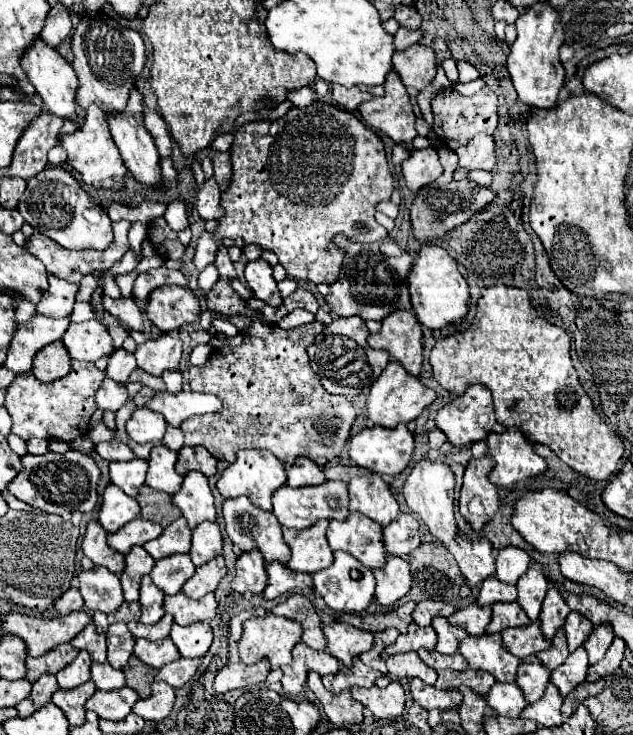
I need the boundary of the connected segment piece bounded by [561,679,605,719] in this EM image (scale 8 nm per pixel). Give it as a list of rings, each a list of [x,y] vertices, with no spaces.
[[[599,679],[597,683],[589,683],[589,681],[579,683],[579,685],[565,697],[565,701],[563,701],[563,709],[561,709],[563,719],[569,719],[571,713],[577,709],[577,705],[579,705],[585,697],[589,697],[589,695],[599,695],[599,693],[603,691],[603,687],[605,687],[605,681],[603,681],[603,679]]]

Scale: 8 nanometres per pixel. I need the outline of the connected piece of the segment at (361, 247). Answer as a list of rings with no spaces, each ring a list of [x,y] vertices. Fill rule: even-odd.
[[[337,235],[333,241],[347,251],[339,279],[329,287],[329,295],[325,297],[335,315],[339,317],[357,315],[365,321],[367,319],[381,321],[395,309],[411,309],[407,273],[413,263],[413,257],[409,253],[401,253],[401,257],[387,259],[381,255],[379,243],[349,243],[343,235]]]

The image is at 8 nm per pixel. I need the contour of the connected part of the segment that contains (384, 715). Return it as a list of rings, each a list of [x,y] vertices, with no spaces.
[[[389,683],[383,689],[353,687],[351,695],[355,701],[363,703],[377,719],[397,719],[397,705],[405,705],[405,689],[401,683]]]

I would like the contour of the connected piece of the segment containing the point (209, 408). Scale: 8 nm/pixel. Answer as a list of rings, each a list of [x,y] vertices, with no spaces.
[[[181,391],[181,393],[155,393],[153,399],[147,403],[149,409],[161,413],[165,421],[173,427],[179,427],[191,415],[205,415],[221,411],[221,401],[215,395],[195,393],[195,391]]]

